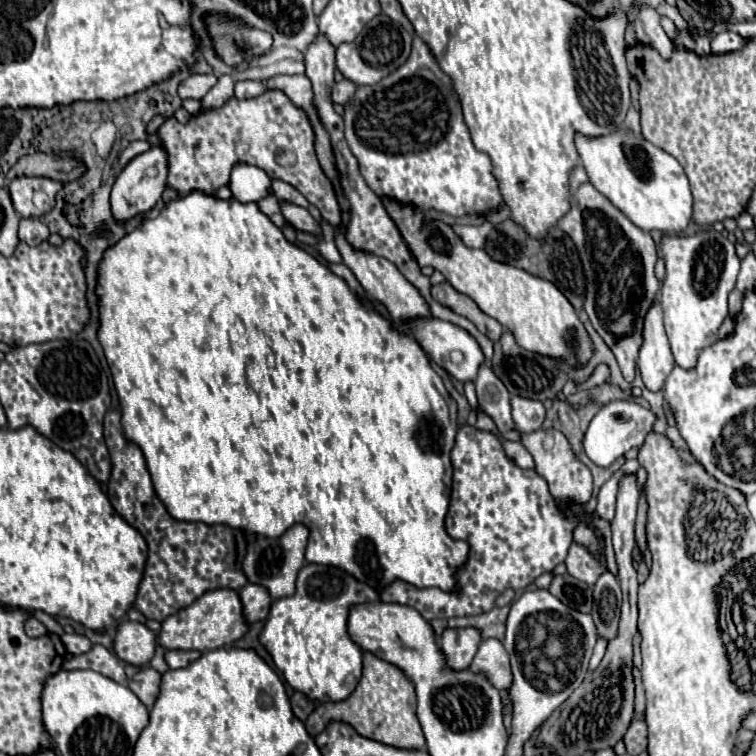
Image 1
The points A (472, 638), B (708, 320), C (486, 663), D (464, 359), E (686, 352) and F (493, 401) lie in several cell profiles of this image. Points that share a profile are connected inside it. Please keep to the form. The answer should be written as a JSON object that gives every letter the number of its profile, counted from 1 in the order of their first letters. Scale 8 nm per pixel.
{"A":1,"B":2,"C":3,"D":4,"E":2,"F":5}

